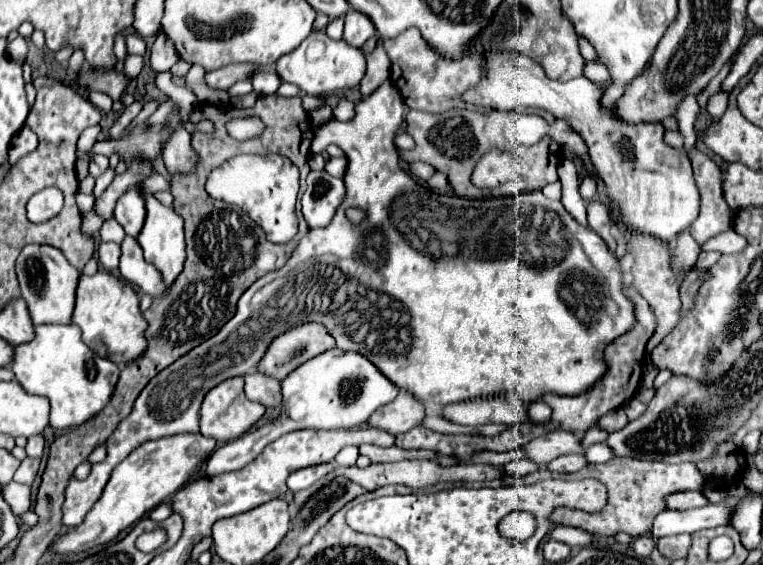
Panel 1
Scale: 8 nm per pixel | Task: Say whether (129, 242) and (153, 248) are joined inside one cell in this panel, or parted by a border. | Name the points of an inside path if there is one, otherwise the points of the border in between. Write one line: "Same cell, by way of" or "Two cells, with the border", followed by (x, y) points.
Two cells, with the border (136, 237), (140, 247), (143, 249), (144, 259), (156, 267), (157, 272), (160, 272), (162, 283), (168, 287)

